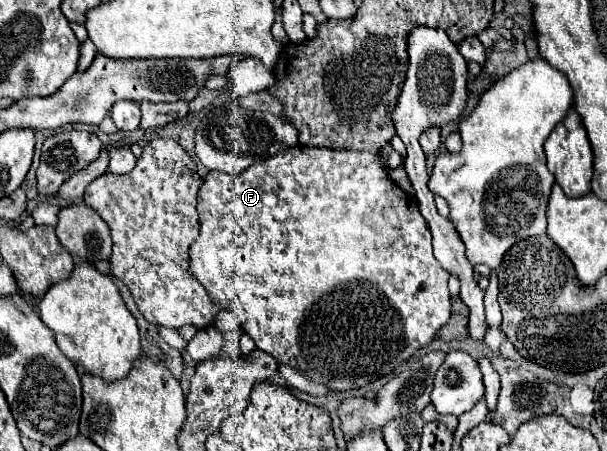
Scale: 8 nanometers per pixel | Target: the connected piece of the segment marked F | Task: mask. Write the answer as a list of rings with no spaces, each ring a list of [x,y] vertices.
[[[297,146],[281,150],[281,154],[275,154],[265,162],[257,162],[257,166],[249,166],[249,170],[245,170],[245,174],[241,176],[229,176],[225,172],[209,172],[199,188],[197,212],[201,232],[199,238],[189,248],[189,270],[193,272],[193,276],[209,292],[213,302],[217,302],[223,310],[229,310],[237,316],[239,324],[253,338],[259,350],[277,358],[279,364],[291,366],[311,382],[325,384],[329,390],[347,392],[363,388],[369,382],[375,382],[377,378],[391,374],[405,360],[409,360],[419,348],[427,346],[435,338],[437,330],[451,316],[451,302],[447,288],[447,280],[451,274],[433,256],[429,226],[419,212],[419,202],[413,194],[399,188],[387,176],[377,156],[371,152]]]

